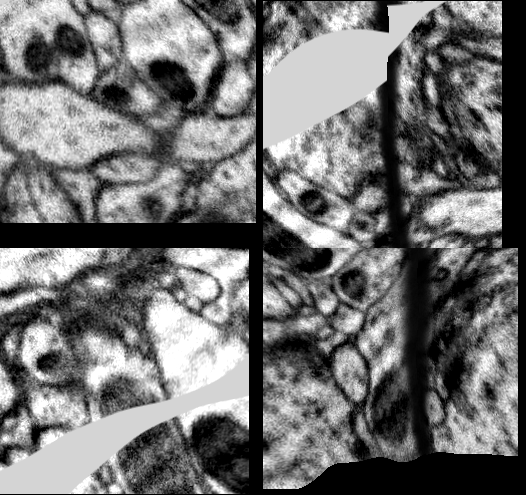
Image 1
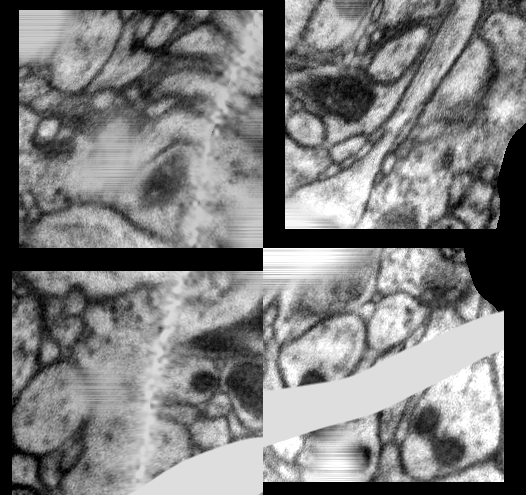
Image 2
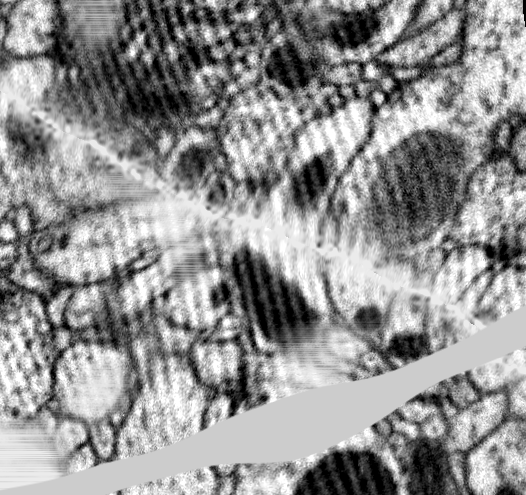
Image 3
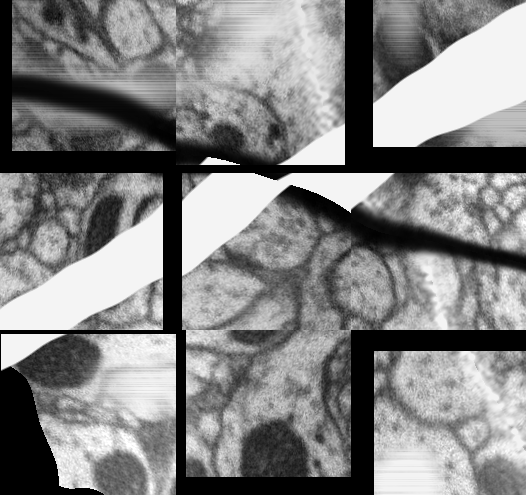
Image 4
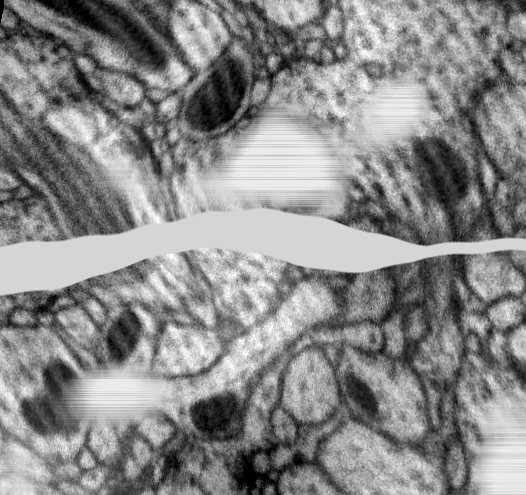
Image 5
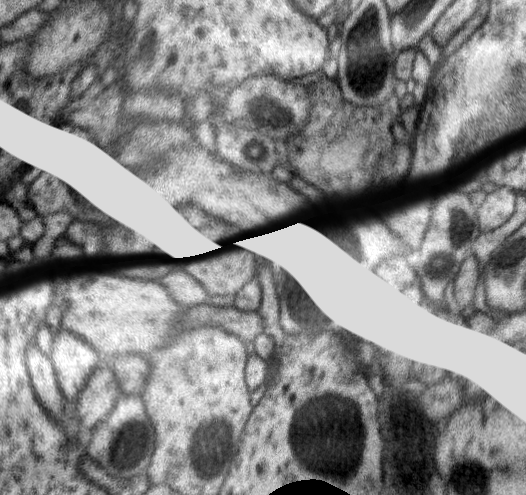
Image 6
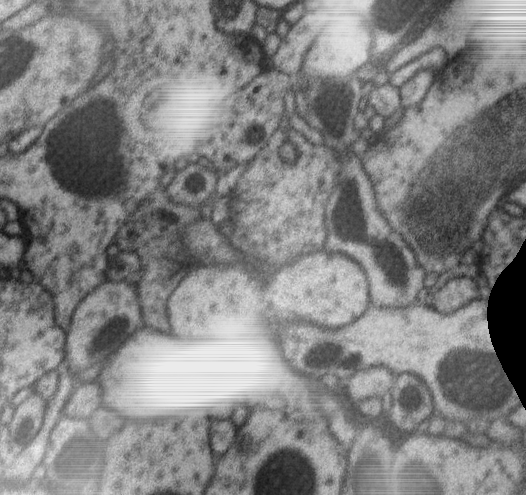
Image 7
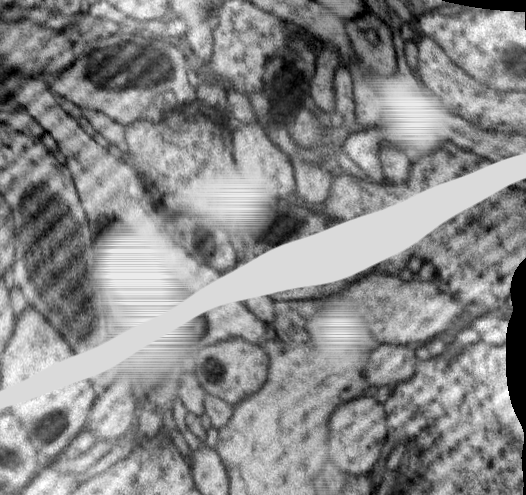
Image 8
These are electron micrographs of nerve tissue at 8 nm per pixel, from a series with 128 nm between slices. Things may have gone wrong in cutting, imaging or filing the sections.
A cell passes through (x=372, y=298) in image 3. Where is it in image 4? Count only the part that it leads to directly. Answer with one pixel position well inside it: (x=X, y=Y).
(x=212, y=294)

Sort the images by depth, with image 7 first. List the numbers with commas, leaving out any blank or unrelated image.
7, 4, 5, 6, 3, 2, 8, 1

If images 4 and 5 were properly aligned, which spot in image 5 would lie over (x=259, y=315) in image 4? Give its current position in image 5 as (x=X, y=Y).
(x=214, y=377)

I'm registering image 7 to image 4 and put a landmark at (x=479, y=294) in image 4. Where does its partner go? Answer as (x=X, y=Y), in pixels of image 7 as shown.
(x=53, y=340)

